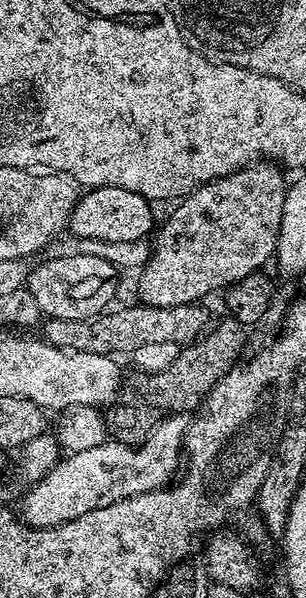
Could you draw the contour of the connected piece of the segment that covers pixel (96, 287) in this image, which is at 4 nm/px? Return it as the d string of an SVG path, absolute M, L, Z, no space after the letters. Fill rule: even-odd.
M54 255L50 261L44 261L36 270L26 277L26 287L34 295L34 303L38 303L41 314L45 318L66 319L67 321L86 321L89 317L99 317L109 308L112 296L116 293L116 277L118 271L106 259L98 259L94 255L70 255L61 257Z

